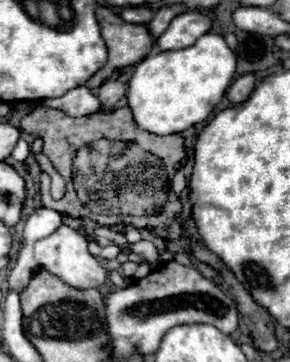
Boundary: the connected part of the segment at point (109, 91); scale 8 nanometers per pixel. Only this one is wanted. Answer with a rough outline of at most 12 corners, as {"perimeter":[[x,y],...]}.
{"perimeter":[[106,80],[98,88],[102,108],[110,110],[124,98],[126,86]]}

